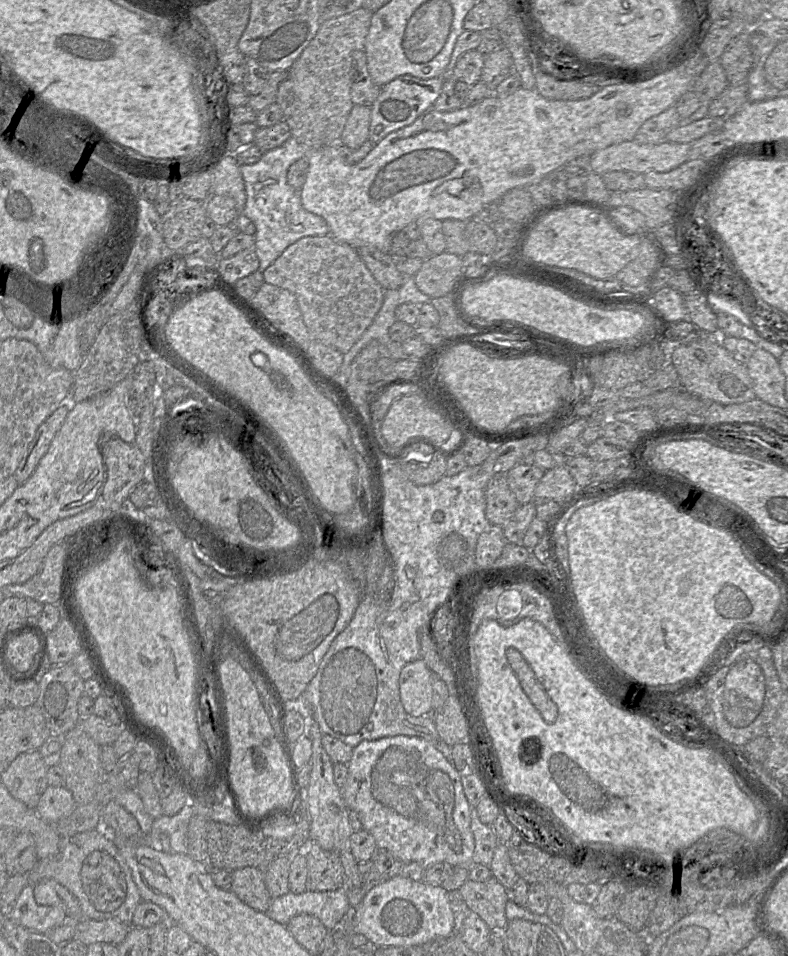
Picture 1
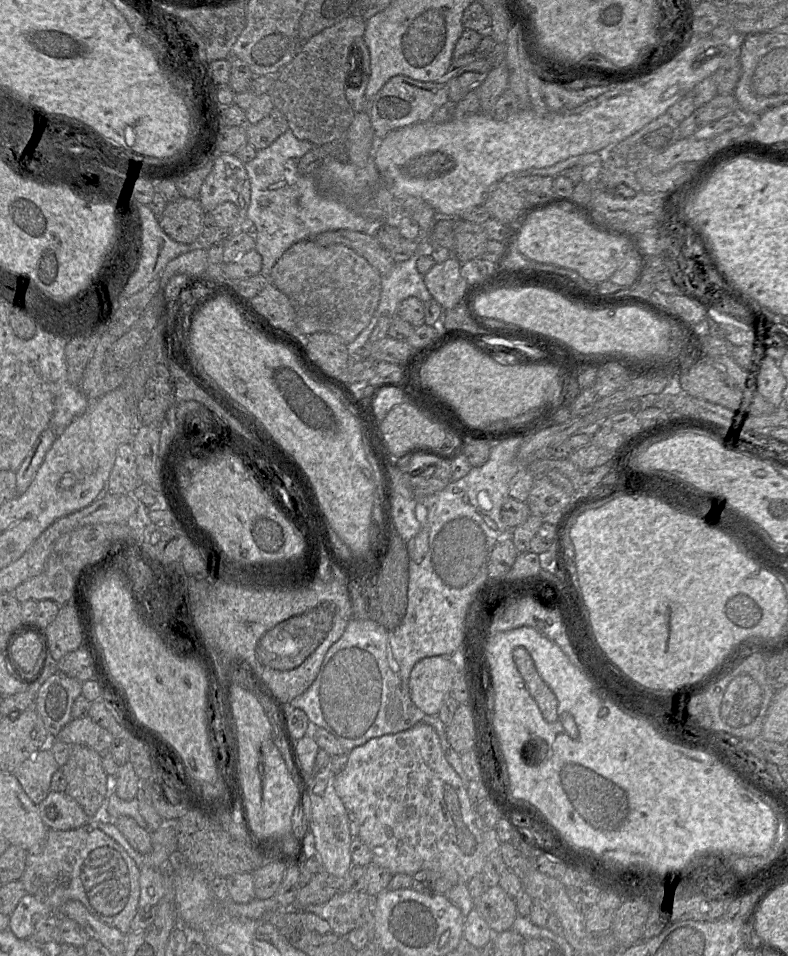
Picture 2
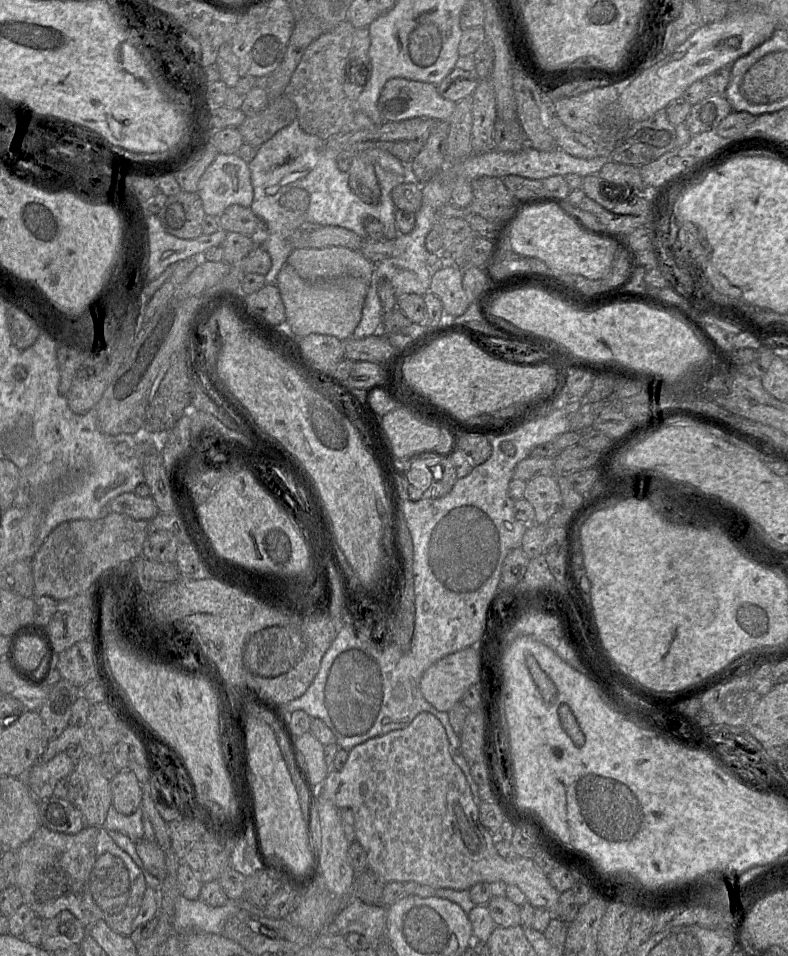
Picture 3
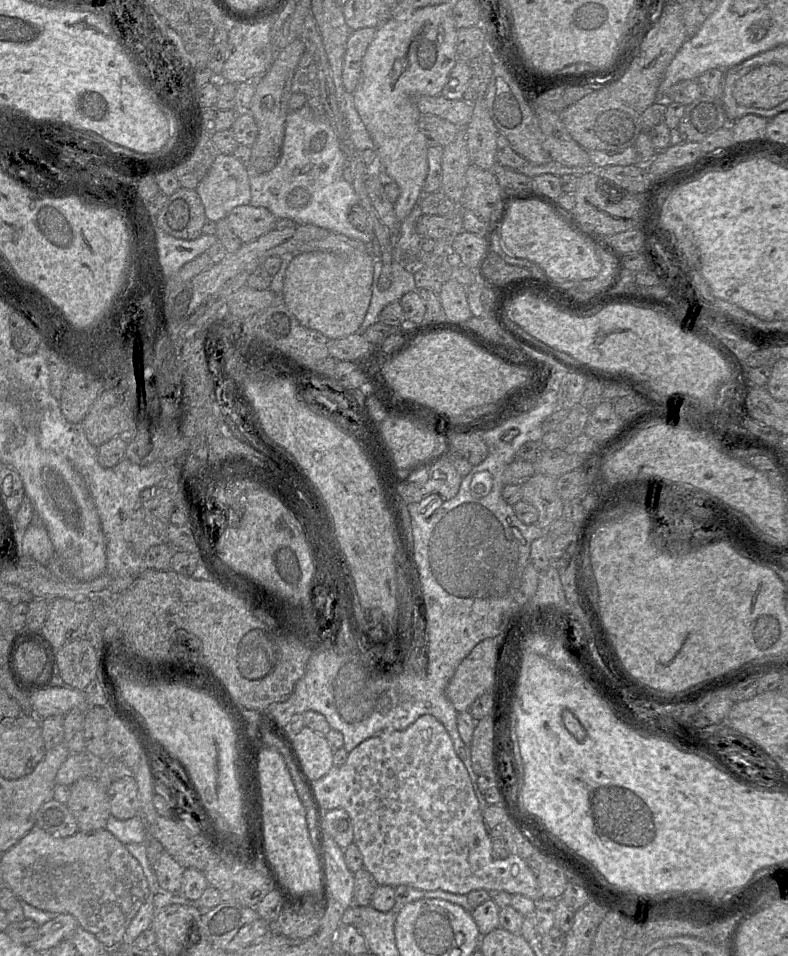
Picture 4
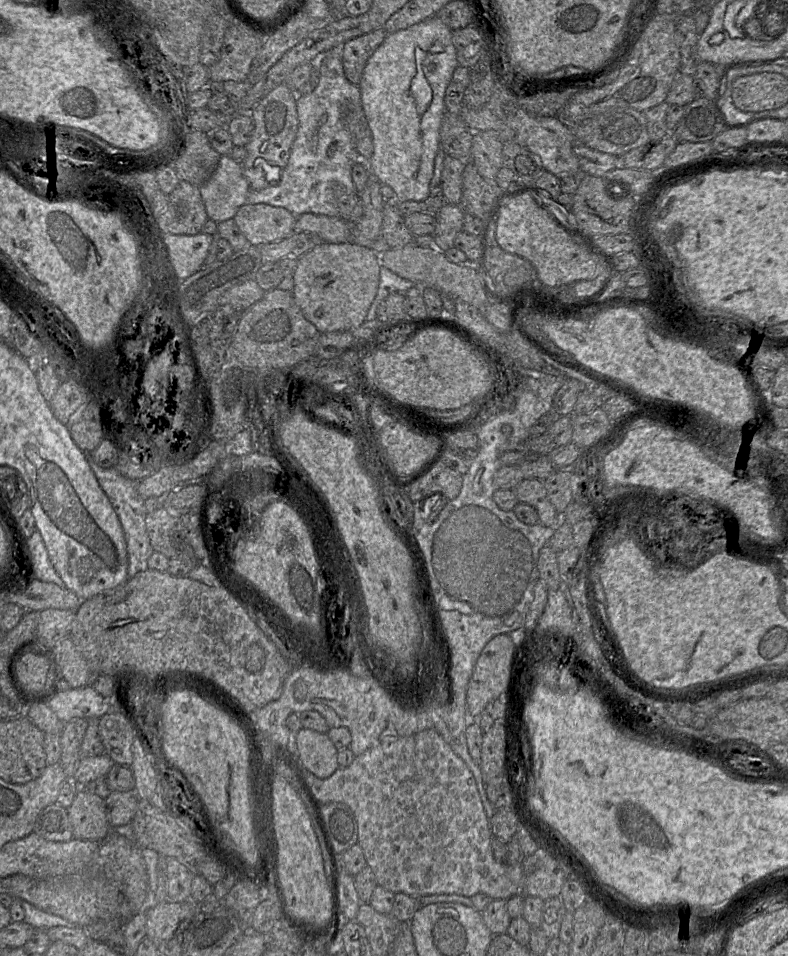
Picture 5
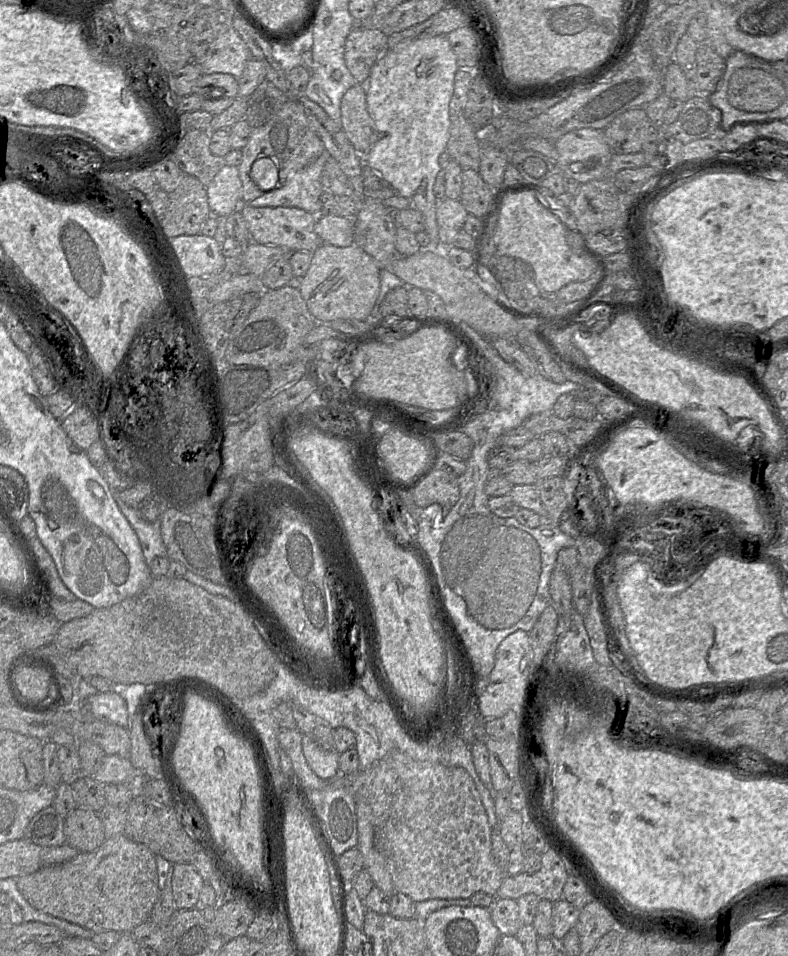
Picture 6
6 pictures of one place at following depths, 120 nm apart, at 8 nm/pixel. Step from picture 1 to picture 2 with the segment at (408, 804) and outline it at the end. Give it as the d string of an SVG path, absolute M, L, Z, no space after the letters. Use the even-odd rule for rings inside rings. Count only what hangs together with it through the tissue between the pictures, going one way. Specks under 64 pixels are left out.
M417 723L410 729L394 734L386 734L372 738L364 745L353 748L348 754L345 768L334 776L334 788L348 812L353 812L358 820L358 837L368 846L372 862L390 870L393 874L404 873L413 876L421 870L432 870L442 874L453 885L467 884L478 873L482 873L485 864L484 844L482 842L483 827L471 802L461 777L445 758L439 736L435 729L425 723Z

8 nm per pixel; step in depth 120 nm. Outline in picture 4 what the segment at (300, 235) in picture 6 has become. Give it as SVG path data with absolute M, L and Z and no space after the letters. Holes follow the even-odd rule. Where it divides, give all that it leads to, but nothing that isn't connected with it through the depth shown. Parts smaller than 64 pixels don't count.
M250 204L233 208L226 216L232 232L242 243L249 243L277 226L277 218L264 207Z

